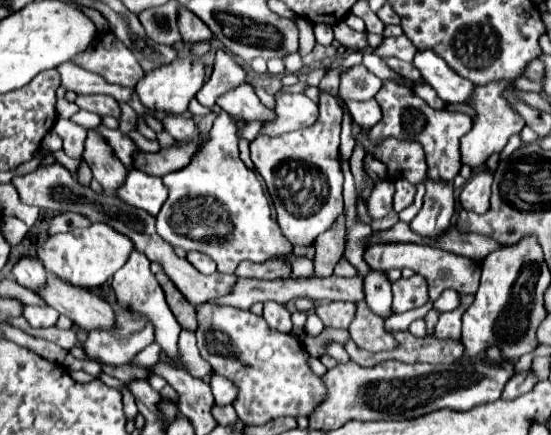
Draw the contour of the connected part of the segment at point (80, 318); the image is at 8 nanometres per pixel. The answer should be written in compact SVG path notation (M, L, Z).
M55 275L47 277L45 287L35 291L49 307L55 307L61 315L67 315L77 327L91 331L95 327L107 329L115 325L111 305L93 291L75 287L61 281Z

